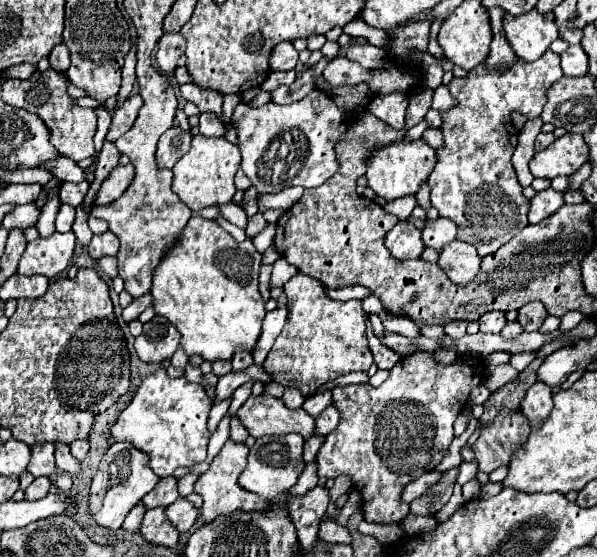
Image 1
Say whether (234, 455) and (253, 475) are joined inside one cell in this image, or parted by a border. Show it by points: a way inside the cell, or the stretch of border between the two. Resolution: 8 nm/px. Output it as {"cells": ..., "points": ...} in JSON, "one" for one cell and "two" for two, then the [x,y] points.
{"cells":"two","points":[[249,448],[246,467],[241,475],[238,476],[237,485],[242,487],[242,490],[250,491],[250,494],[258,495],[258,498],[267,500]]}

